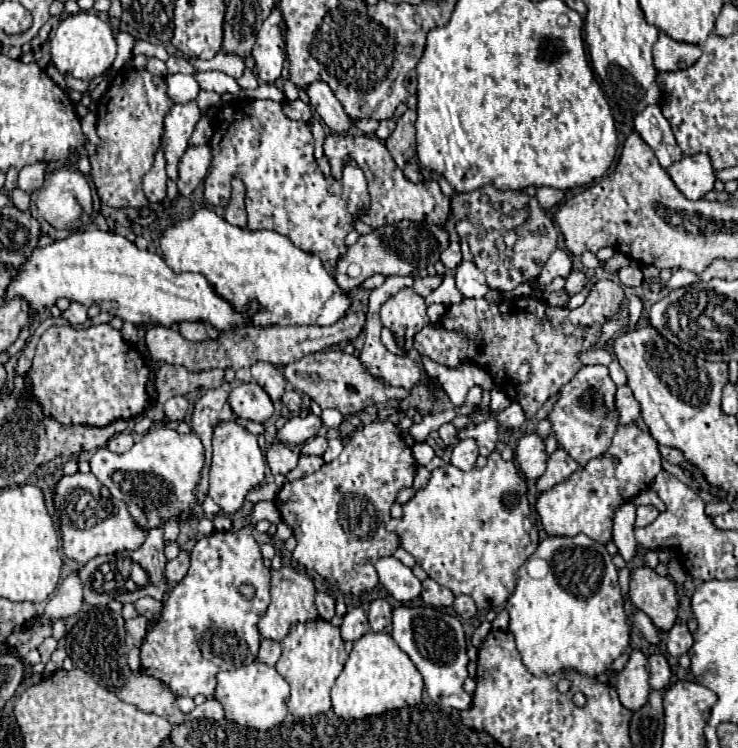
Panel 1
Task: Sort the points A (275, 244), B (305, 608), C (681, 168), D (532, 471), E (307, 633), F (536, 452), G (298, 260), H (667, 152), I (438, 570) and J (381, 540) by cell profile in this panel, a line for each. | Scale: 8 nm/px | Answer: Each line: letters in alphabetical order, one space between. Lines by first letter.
A G
B
C
D F
E
H
I
J

